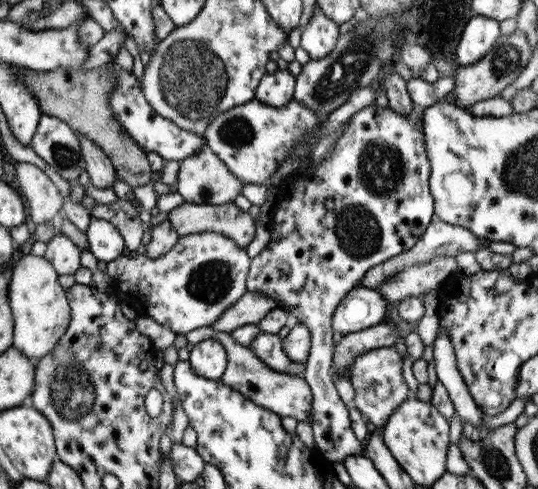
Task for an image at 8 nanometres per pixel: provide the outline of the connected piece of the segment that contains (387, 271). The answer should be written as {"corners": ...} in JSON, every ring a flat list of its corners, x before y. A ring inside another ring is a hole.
{"corners":[[435,216,427,224,422,236,417,240,417,243,412,245,411,249,369,269,367,273,364,273,364,278,361,279,357,286,376,289,376,285,379,285,386,277,393,275,403,267,409,267,409,265,425,265,433,257,454,257,457,251,479,251,479,249,484,248,485,243,486,239,478,238,468,229,443,223]]}

